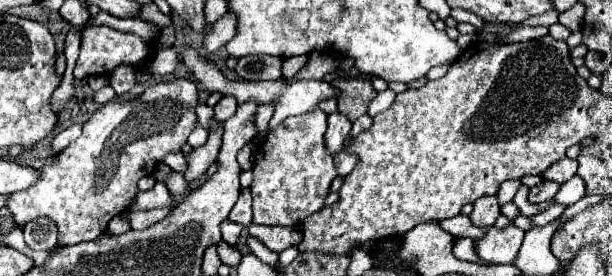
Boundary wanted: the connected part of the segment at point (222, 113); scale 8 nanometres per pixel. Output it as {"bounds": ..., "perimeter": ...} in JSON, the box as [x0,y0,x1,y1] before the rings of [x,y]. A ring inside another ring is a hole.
{"bounds":[214,97,238,123],"perimeter":[[[222,97],[222,99],[216,103],[216,107],[214,107],[214,117],[216,117],[220,123],[224,123],[226,119],[230,119],[230,117],[236,113],[236,107],[238,107],[238,103],[236,103],[232,97]]]}

